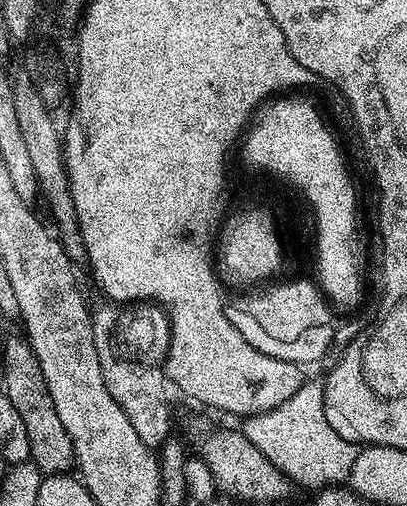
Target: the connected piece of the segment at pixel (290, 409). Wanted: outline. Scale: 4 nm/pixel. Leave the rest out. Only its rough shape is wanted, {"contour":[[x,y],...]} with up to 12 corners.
{"contour":[[323,381],[241,432],[298,485],[346,482],[360,446],[323,410]]}

